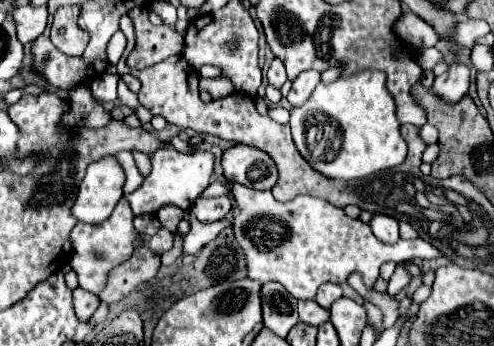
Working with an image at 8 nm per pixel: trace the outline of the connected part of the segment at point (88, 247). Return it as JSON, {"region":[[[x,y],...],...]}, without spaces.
{"region":[[[125,197],[119,201],[115,211],[111,213],[111,217],[103,225],[83,225],[83,223],[77,223],[75,229],[71,231],[73,253],[71,253],[69,265],[77,273],[79,287],[83,287],[85,291],[91,291],[91,293],[99,293],[103,289],[103,285],[107,283],[107,273],[115,265],[119,265],[119,263],[127,261],[127,257],[131,257],[133,241],[137,239],[137,235],[139,233],[133,227],[133,211],[127,205]]]}

